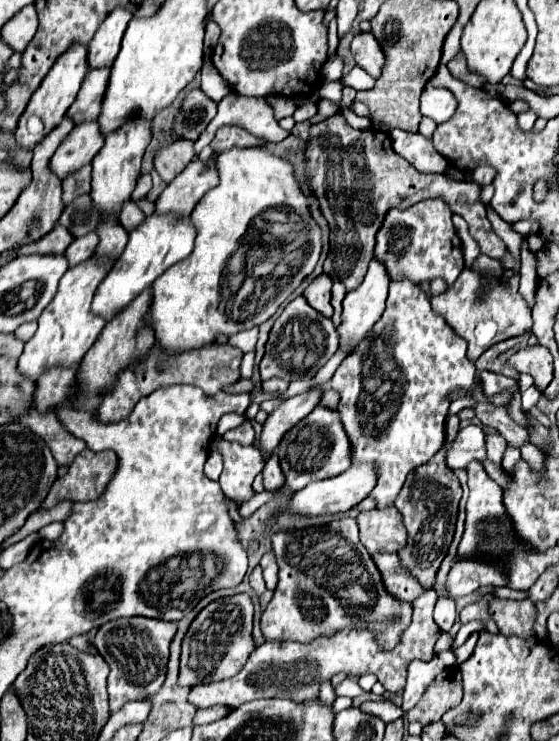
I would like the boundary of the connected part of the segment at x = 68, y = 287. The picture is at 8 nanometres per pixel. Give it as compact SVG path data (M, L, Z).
M90 257L82 261L76 267L70 267L64 277L60 279L60 287L52 303L46 307L46 311L38 319L38 331L36 335L24 345L24 353L18 359L18 371L30 379L38 379L42 373L46 373L54 365L70 367L72 363L80 363L86 351L94 345L100 331L104 329L106 321L98 319L90 311L90 303L94 297L94 291L98 289L98 283L102 283L104 275L114 265L114 259L110 257Z

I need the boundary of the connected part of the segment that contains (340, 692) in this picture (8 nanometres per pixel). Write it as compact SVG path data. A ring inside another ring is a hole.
M346 677L334 691L336 696L348 696L352 698L365 693L358 687L358 683L354 677Z

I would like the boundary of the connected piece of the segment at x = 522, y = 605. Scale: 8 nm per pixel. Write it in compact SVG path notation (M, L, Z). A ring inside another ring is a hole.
M492 599L489 612L503 635L520 635L524 639L534 635L536 607L532 601Z

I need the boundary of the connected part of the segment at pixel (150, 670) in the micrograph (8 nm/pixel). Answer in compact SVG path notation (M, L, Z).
M148 617L116 619L102 625L94 637L96 651L110 665L108 695L110 711L118 711L128 701L140 701L152 697L166 679L166 665L170 657L170 643L176 635L176 623L156 621Z

